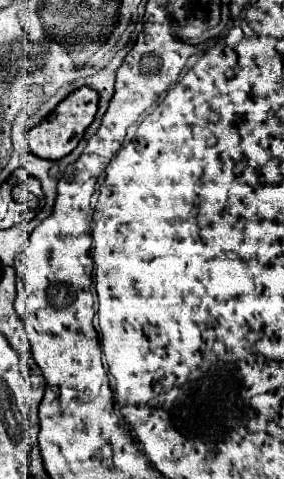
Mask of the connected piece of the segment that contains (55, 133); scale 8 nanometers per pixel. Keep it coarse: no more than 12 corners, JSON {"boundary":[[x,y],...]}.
{"boundary":[[71,92],[27,132],[31,152],[71,154],[97,112],[97,92]]}

